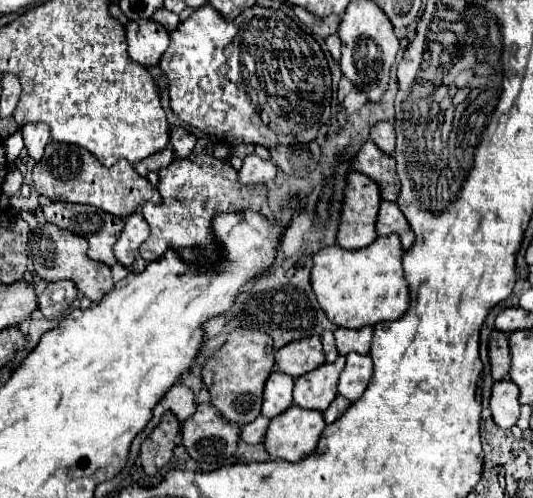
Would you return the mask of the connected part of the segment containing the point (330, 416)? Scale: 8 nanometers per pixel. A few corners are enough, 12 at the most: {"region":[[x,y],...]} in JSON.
{"region":[[336,395],[330,403],[324,421],[334,421],[348,409],[350,401]]}

